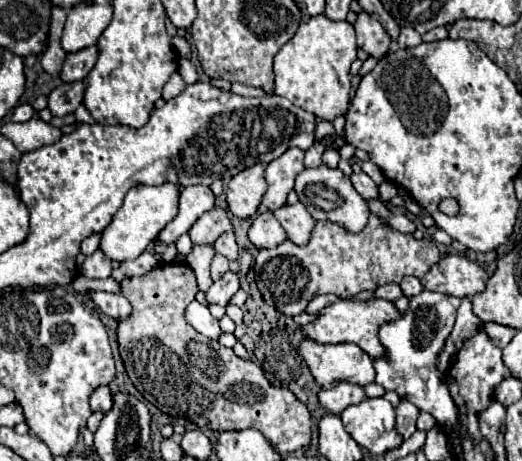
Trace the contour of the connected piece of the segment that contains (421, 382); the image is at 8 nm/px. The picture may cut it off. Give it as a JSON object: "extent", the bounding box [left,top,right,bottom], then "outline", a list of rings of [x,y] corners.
{"extent":[374,291,460,427],"outline":[[[422,291],[412,297],[410,309],[402,319],[380,327],[378,337],[386,347],[386,357],[374,361],[376,383],[386,391],[396,391],[400,397],[406,397],[406,401],[412,401],[418,409],[432,413],[444,427],[456,423],[456,405],[452,405],[452,397],[448,397],[448,385],[444,385],[444,375],[436,369],[436,359],[454,327],[460,301],[458,297],[432,291]]]}

